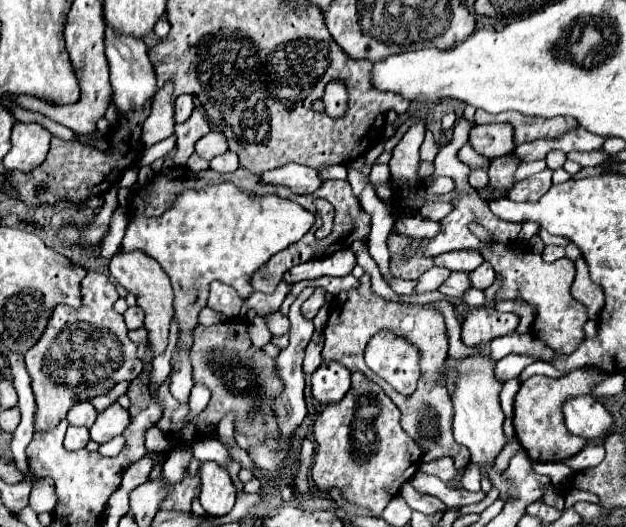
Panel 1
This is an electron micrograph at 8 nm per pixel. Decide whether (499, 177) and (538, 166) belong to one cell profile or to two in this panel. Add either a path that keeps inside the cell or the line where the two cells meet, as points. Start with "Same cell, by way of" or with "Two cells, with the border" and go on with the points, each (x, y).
Two cells, with the border (515, 184), (515, 179), (513, 178), (513, 176), (515, 175), (515, 172), (517, 171), (519, 164)

